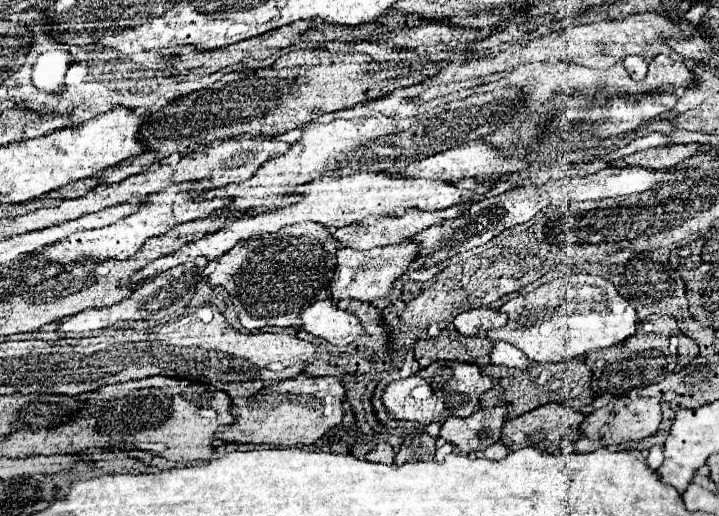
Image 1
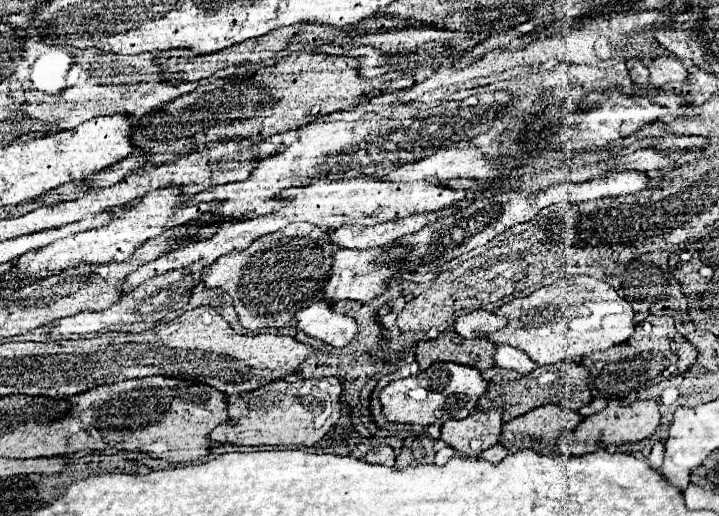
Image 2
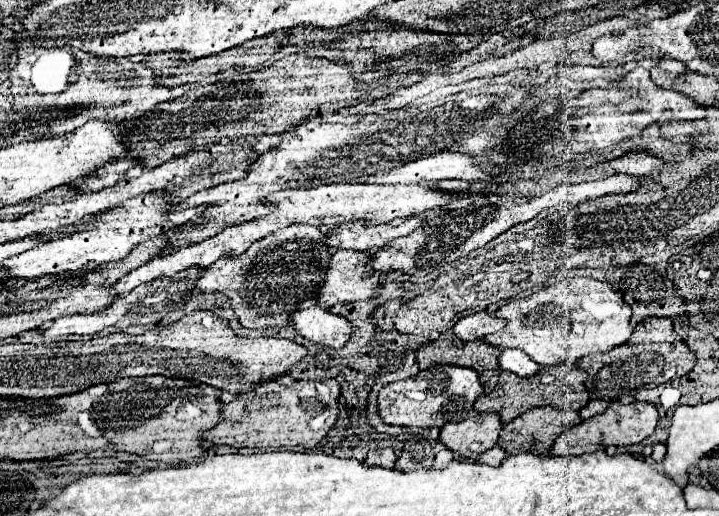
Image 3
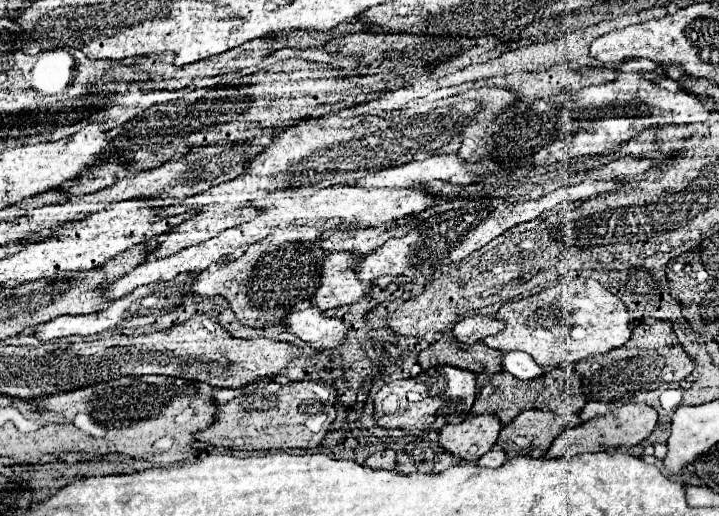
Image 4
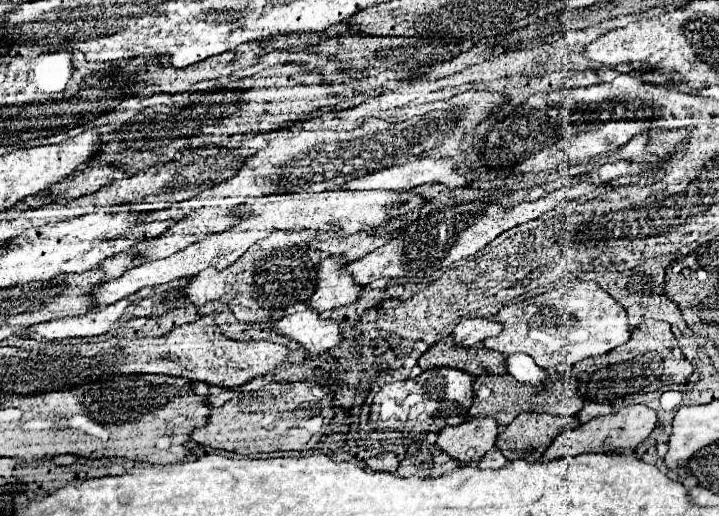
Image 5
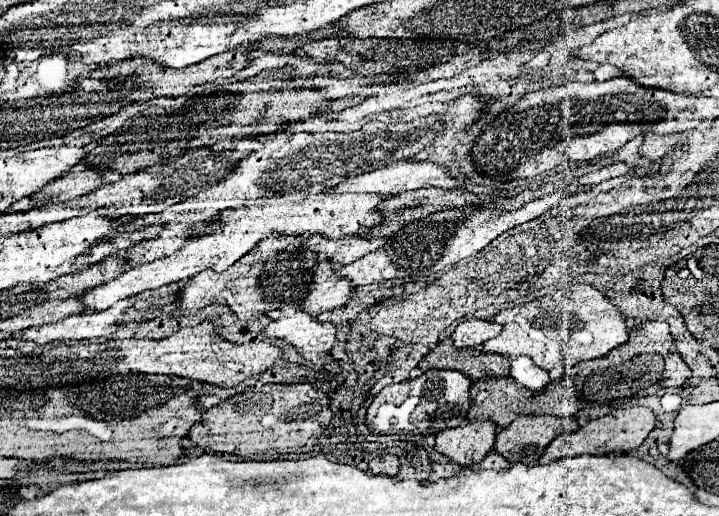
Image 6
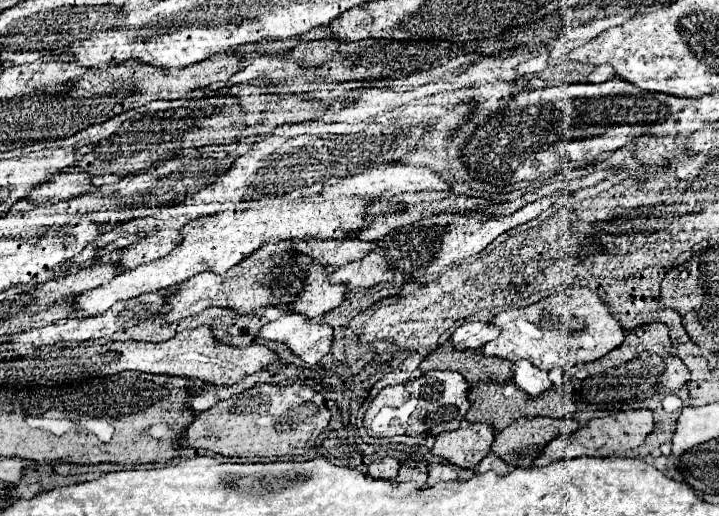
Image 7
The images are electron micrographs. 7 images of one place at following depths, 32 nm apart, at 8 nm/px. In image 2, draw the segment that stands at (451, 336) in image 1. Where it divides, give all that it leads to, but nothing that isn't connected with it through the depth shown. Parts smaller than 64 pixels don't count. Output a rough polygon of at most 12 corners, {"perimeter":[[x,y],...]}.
{"perimeter":[[446,328],[420,340],[420,370],[458,362],[486,370],[496,346]]}

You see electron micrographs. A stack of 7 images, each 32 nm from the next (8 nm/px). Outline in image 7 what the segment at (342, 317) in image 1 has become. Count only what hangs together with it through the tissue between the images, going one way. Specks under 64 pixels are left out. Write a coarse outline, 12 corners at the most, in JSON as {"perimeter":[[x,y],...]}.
{"perimeter":[[308,316],[268,322],[264,340],[284,342],[306,364],[330,352],[334,330]]}

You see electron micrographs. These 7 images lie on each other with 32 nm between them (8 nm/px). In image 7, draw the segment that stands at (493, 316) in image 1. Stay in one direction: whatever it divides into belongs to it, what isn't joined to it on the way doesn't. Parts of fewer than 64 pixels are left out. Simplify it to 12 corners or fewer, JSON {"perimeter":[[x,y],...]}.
{"perimeter":[[464,322],[452,334],[456,350],[480,348],[500,334],[488,322]]}

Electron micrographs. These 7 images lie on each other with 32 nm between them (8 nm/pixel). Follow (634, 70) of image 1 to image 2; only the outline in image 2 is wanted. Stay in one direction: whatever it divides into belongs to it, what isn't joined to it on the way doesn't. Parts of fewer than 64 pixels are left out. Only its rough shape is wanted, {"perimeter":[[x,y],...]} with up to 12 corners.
{"perimeter":[[634,58],[630,76],[634,82],[648,80],[648,68],[642,58]]}

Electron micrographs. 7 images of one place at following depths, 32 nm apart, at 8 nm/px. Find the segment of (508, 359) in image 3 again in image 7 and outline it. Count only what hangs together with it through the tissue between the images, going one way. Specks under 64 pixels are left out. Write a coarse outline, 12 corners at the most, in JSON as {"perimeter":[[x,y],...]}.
{"perimeter":[[516,360],[512,378],[530,396],[552,386],[548,372]]}

